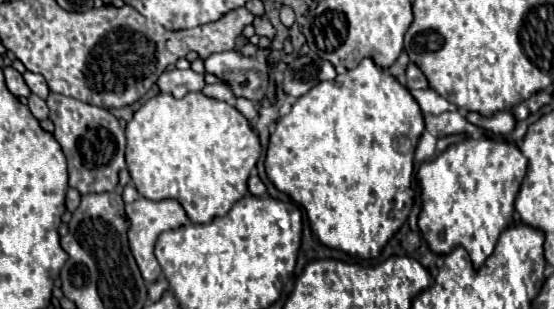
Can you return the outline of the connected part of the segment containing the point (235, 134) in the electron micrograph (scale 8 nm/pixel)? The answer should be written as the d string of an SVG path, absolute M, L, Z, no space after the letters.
M189 92L181 100L173 98L171 94L157 94L133 114L125 128L125 136L127 168L137 192L143 198L157 202L167 198L177 200L185 208L189 220L195 224L205 224L217 216L225 216L231 206L245 196L249 172L255 168L261 154L259 136L249 126L247 118L227 102L207 98L201 92Z

